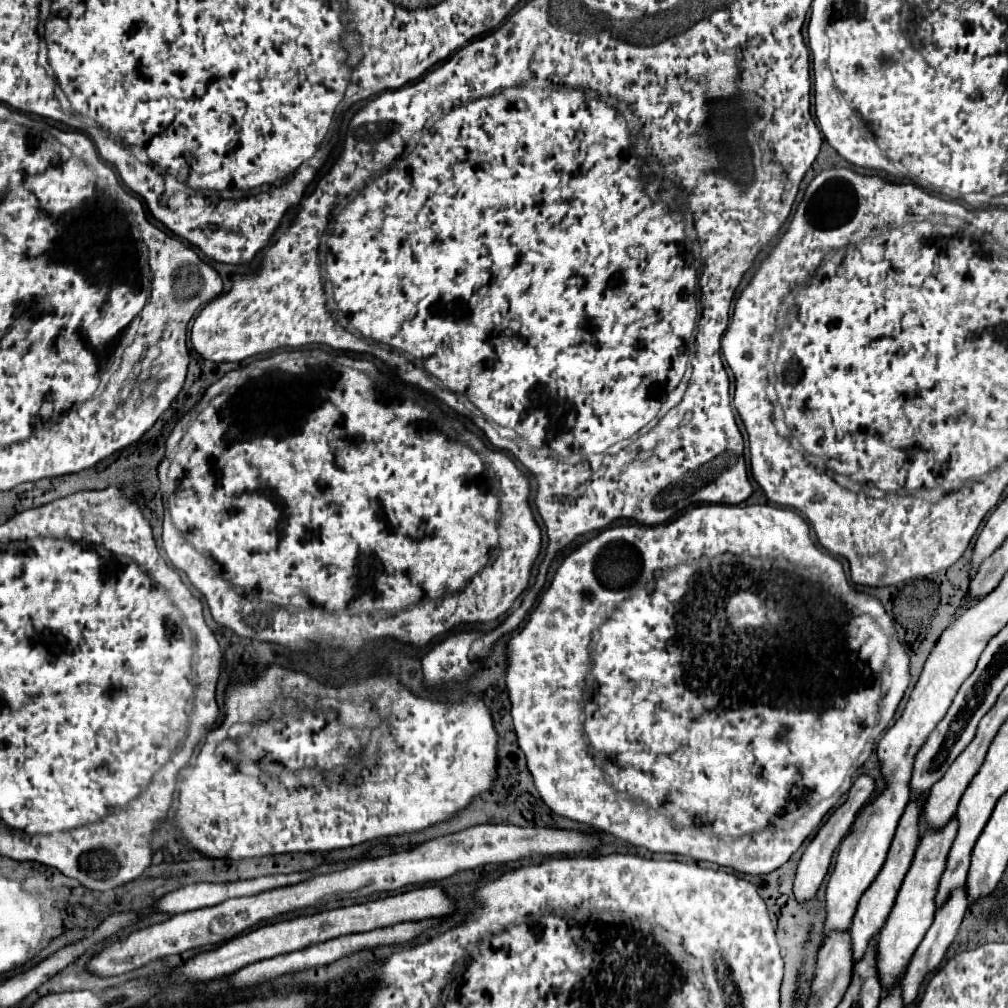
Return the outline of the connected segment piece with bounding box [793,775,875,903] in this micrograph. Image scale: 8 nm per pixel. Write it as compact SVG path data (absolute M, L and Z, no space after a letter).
M861 775L861 777L853 783L853 787L851 787L851 791L849 791L849 795L847 795L847 801L845 801L841 807L835 809L835 813L827 819L827 823L819 829L819 833L815 835L815 839L813 839L813 841L809 843L809 847L805 849L805 853L803 853L801 861L799 861L799 867L797 867L795 883L793 883L793 895L795 895L795 899L797 899L799 903L805 903L805 901L809 901L809 899L815 897L815 893L817 893L817 889L819 889L823 877L827 875L827 869L829 869L829 863L831 863L831 857L833 857L835 849L839 847L839 843L843 841L843 837L849 833L849 827L853 825L853 817L855 817L857 811L867 803L867 799L871 797L873 791L875 791L873 777Z

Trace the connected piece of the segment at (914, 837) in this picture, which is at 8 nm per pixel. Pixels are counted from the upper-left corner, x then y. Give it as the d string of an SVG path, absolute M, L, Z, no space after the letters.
M909 803L905 807L905 813L903 813L903 817L899 821L899 827L897 827L897 833L895 833L895 839L891 843L891 855L887 855L887 863L883 865L883 871L877 875L875 883L871 883L871 887L863 893L863 897L859 901L859 907L857 907L857 913L853 917L853 923L849 927L851 945L853 945L851 947L853 949L853 963L857 963L865 955L869 941L885 925L885 919L887 919L887 915L889 915L889 911L891 911L891 907L895 903L897 891L899 891L899 887L903 883L903 877L911 867L917 845L919 845L919 807L915 807L915 803Z

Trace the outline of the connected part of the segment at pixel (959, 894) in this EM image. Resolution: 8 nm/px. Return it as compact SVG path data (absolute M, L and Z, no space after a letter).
M961 887L961 889L955 891L955 895L951 895L951 899L947 899L947 903L935 913L933 925L929 927L925 939L923 939L921 945L917 947L917 951L915 951L915 955L913 955L913 959L911 959L911 963L909 963L907 971L905 971L905 975L903 975L903 981L901 981L903 1007L911 1005L911 1003L917 999L919 987L921 987L923 979L925 979L933 969L937 969L939 963L943 961L943 957L945 957L949 945L953 943L953 939L955 939L955 935L957 935L957 929L959 929L959 925L961 925L961 921L963 921L965 911L967 911L967 899L965 899L965 887Z

